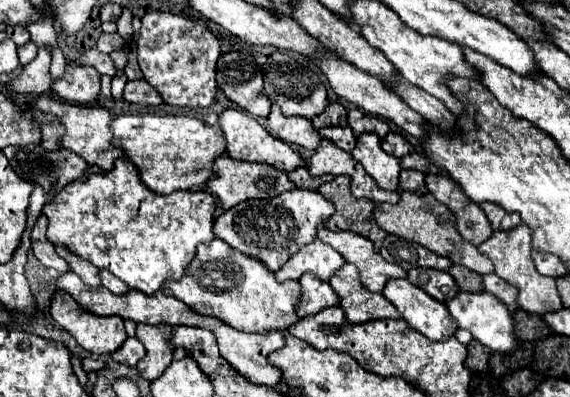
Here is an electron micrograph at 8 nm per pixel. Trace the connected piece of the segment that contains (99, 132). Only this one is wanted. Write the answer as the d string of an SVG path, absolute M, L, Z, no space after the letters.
M37 96L33 100L33 108L41 110L41 112L49 112L55 114L63 126L65 126L65 134L59 138L59 146L67 148L75 154L79 154L89 166L99 166L101 170L111 170L115 158L123 156L121 150L111 146L111 130L109 124L113 120L113 114L107 108L93 108L93 106L79 106L79 104L69 104L65 100L55 100L49 96Z

